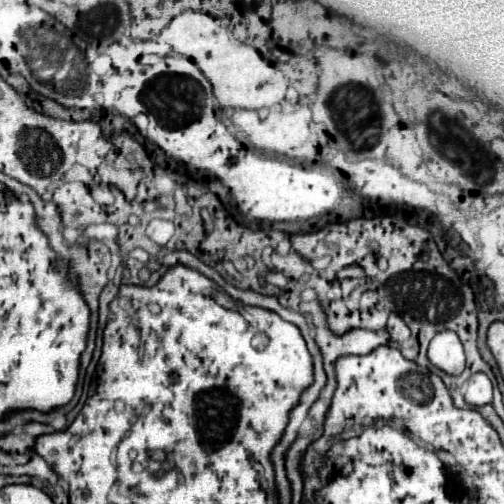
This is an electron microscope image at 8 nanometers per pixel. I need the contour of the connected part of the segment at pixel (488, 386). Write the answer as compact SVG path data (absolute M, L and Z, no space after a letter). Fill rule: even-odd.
M474 373L466 381L464 399L468 405L474 405L474 407L482 407L486 403L492 403L492 381L488 379L486 373Z

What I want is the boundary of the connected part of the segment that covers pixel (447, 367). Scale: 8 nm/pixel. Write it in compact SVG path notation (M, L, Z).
M440 331L430 341L428 347L428 359L434 367L442 369L448 375L460 375L466 365L464 347L456 333L452 331Z

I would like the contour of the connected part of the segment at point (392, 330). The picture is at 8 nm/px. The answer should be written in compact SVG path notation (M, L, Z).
M392 313L392 315L388 317L388 325L386 325L386 329L388 329L390 337L392 337L396 343L402 343L402 341L406 341L406 339L410 337L410 329L408 329L408 325L406 325L404 319L402 319L400 315L396 315L396 313Z

